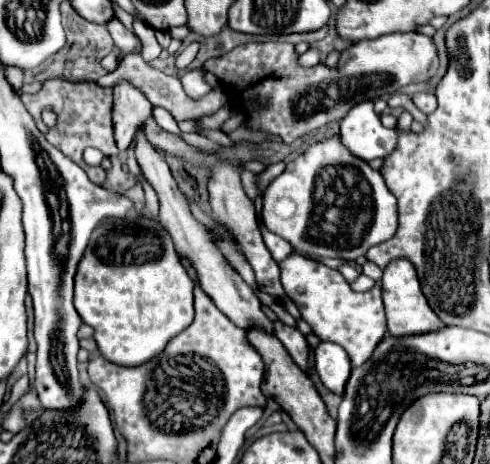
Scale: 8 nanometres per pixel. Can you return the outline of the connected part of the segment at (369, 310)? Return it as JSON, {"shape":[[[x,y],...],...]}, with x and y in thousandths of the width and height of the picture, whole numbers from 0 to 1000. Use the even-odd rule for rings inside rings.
{"shape":[[[592,552],[576,560],[571,599],[580,629],[608,659],[616,685],[633,698],[637,716],[649,728],[694,741],[710,759],[722,793],[743,784],[759,767],[763,750],[771,746],[771,737],[780,737],[788,720],[776,603],[753,627],[737,634],[718,629],[718,621],[710,616],[710,608],[698,599],[694,586],[616,552]]]}

